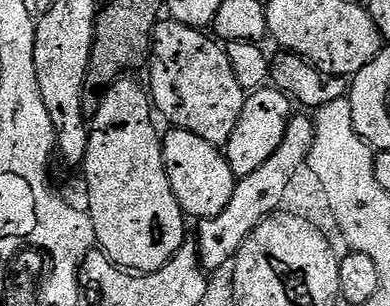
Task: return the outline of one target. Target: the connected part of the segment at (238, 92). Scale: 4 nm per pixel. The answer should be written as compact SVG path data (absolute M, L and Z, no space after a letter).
M161 20L153 33L149 71L148 89L153 106L166 120L172 121L168 123L206 139L211 145L227 146L230 135L234 135L234 127L238 127L246 90L234 77L227 48L219 40L177 21Z

